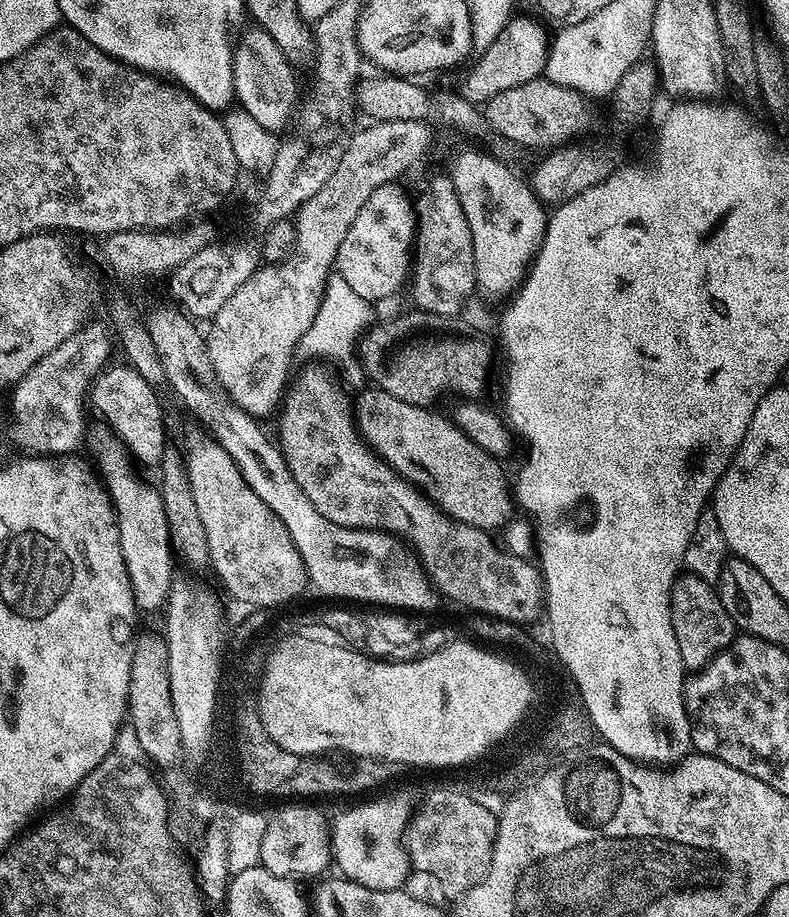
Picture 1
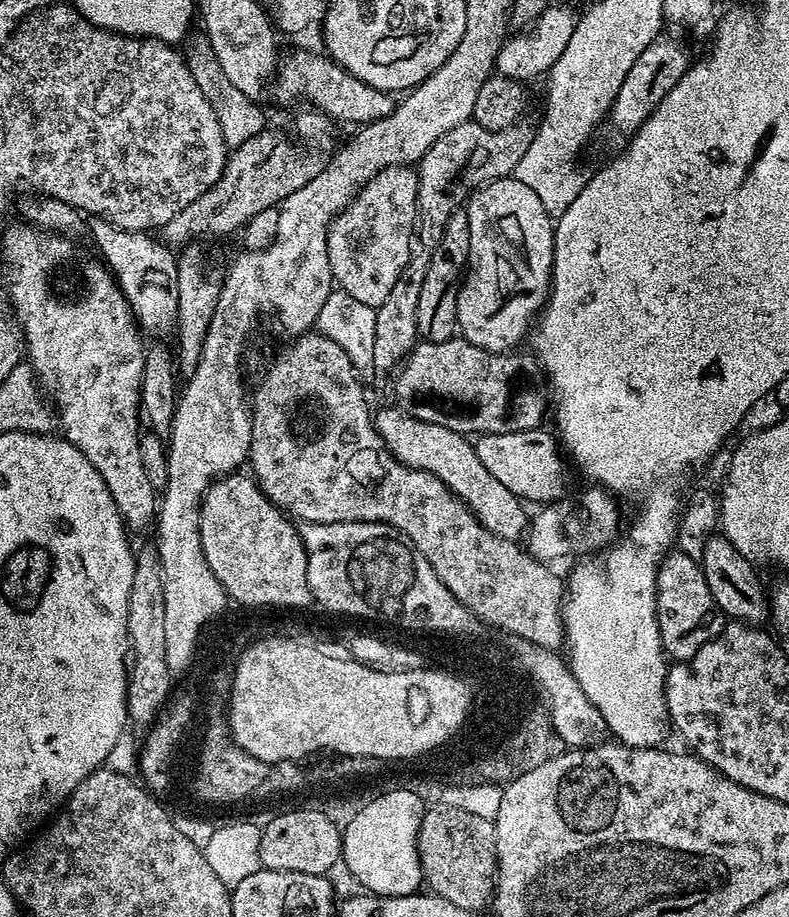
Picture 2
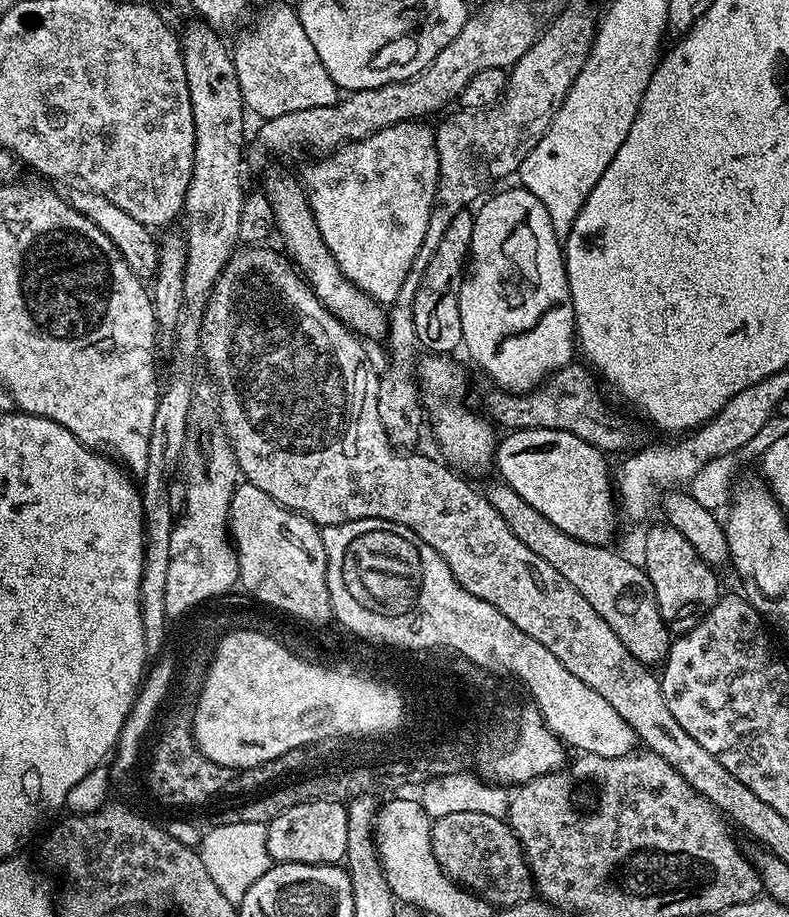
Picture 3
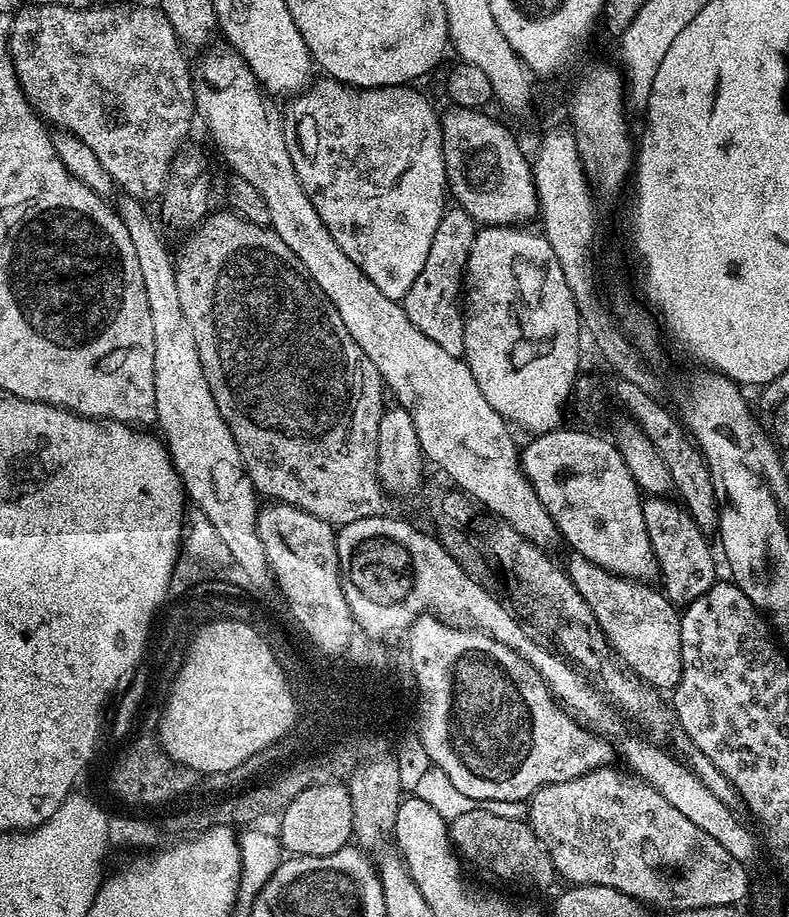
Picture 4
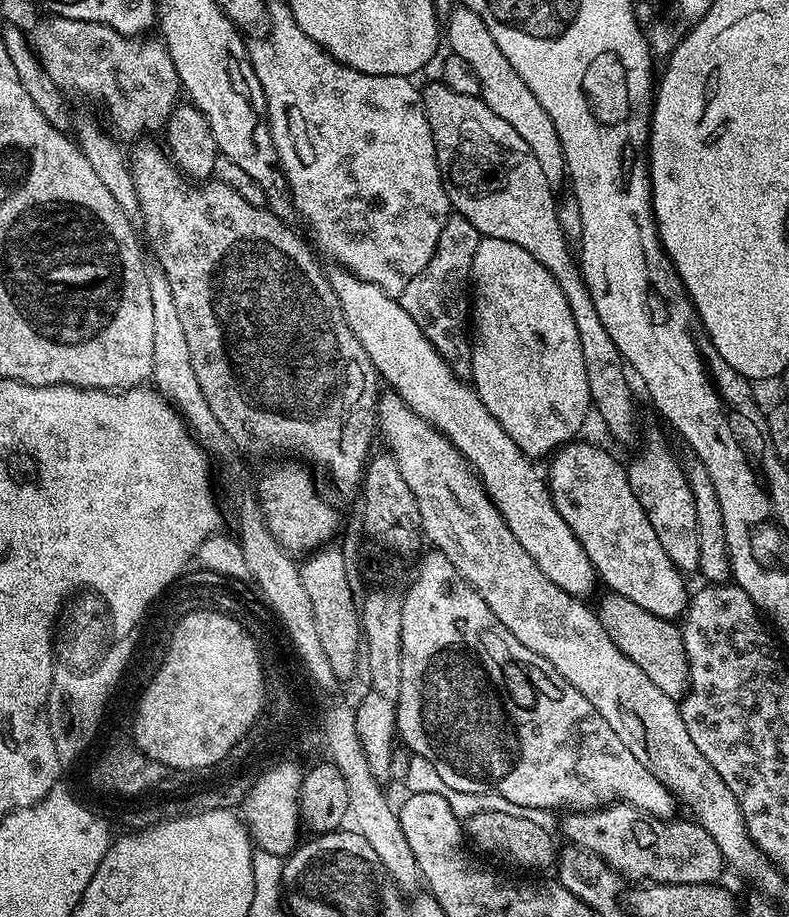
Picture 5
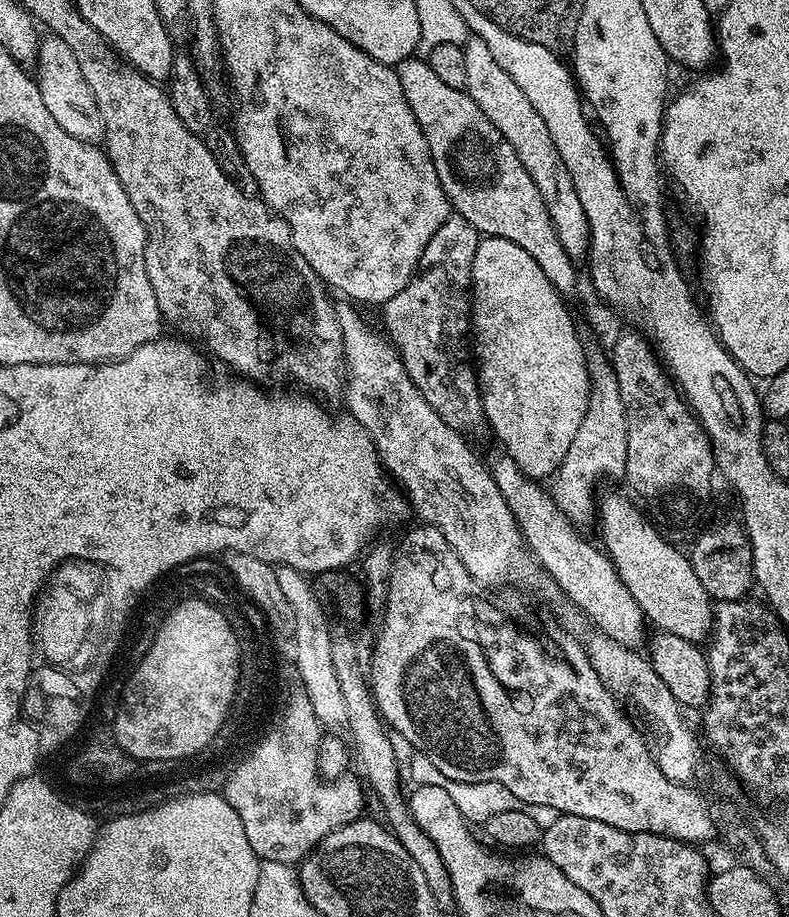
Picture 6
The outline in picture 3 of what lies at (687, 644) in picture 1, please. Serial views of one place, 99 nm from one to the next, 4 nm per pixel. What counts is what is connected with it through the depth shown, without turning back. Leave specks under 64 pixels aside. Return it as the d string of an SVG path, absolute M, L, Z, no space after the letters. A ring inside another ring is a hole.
M667 522L659 523L644 536L642 567L654 586L654 594L658 598L658 610L665 622L669 626L676 626L679 620L695 621L705 612L710 611L722 595L720 580L716 577L717 569L713 565L707 564L698 554L698 550L694 550L694 546L690 546L690 542L686 542L686 538L682 538L682 534L676 528L670 527Z

